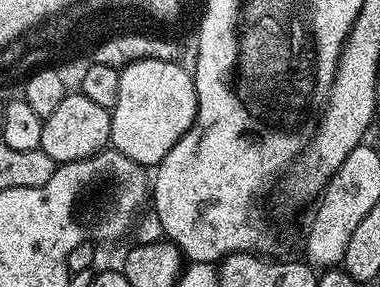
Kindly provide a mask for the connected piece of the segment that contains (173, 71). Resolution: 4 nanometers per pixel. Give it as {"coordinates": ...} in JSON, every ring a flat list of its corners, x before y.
{"coordinates":[[136,60,132,64,126,65,120,69,120,81,118,82,118,102,110,109,112,113,112,139,111,147,117,152,126,154,126,158,130,158,134,162,145,166,155,166,162,162,162,158,166,158,166,154,170,154,170,150,180,141,186,134,186,130,190,130,190,126,196,117,196,83,192,80,192,72,183,68,183,63,172,61,158,60]]}

